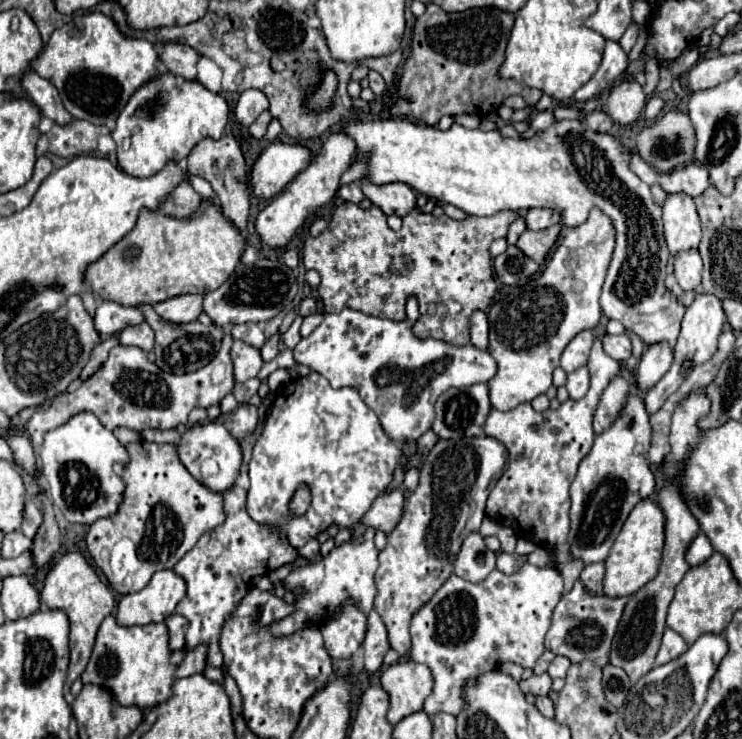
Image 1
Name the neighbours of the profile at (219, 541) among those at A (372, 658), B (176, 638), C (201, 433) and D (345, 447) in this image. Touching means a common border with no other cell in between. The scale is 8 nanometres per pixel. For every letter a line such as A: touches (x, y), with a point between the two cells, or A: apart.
A: apart
B: touches (187, 627)
C: touches (229, 488)
D: touches (267, 524)

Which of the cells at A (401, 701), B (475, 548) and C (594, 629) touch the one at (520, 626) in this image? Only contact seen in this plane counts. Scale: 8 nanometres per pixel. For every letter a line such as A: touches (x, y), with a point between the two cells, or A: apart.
A: touches (431, 674)
B: touches (473, 581)
C: touches (550, 622)

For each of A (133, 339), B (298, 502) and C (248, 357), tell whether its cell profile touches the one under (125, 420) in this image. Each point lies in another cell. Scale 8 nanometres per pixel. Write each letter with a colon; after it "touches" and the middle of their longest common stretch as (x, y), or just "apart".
A: touches (137, 346)
B: apart
C: touches (232, 361)

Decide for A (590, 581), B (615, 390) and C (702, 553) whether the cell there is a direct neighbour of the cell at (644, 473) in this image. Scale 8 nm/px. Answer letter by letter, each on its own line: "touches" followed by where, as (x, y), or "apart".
A: touches (593, 563)
B: touches (617, 415)
C: apart

